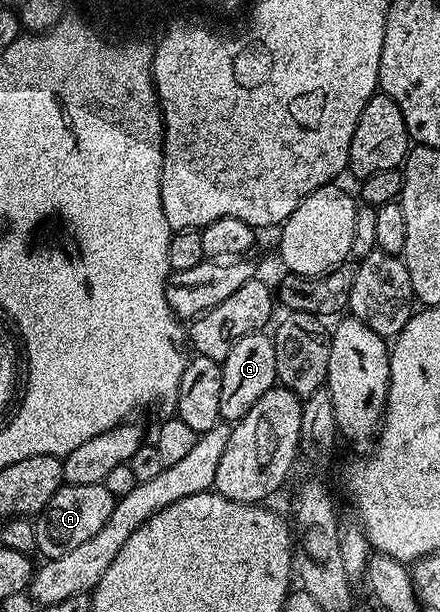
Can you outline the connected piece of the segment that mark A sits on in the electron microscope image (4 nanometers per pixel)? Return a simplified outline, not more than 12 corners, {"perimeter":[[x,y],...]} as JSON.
{"perimeter":[[61,485],[35,518],[41,558],[102,531],[117,498]]}

